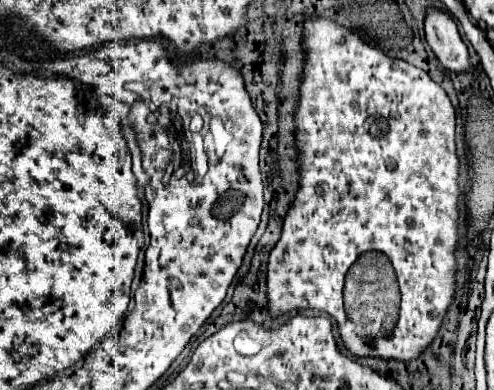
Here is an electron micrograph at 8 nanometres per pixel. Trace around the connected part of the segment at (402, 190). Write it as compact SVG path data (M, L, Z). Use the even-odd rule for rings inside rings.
M313 18L305 24L305 40L303 48L307 52L307 62L305 62L305 74L303 74L303 84L301 84L301 94L299 94L299 110L297 110L297 148L299 148L299 158L301 158L301 180L299 180L299 192L295 194L295 200L283 220L283 234L275 248L269 254L269 266L267 266L267 298L269 298L269 310L273 314L281 314L285 310L293 308L319 308L331 314L341 332L341 340L345 346L355 354L355 356L379 356L383 360L403 360L409 362L417 358L435 338L441 320L453 302L455 294L455 244L457 244L457 196L459 196L459 186L457 186L457 168L459 168L459 158L455 154L455 110L451 106L451 100L447 98L445 90L435 84L427 72L403 62L389 58L381 50L371 48L367 42L363 42L357 34L349 32L343 26L337 26L335 22L327 18ZM367 250L377 250L383 252L397 274L399 288L401 288L401 308L399 308L399 320L393 328L393 332L385 338L359 338L353 332L353 326L349 324L349 318L345 314L343 301L343 288L345 284L345 274L351 268L351 264L365 254Z

